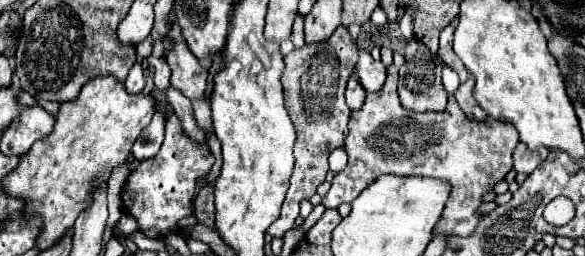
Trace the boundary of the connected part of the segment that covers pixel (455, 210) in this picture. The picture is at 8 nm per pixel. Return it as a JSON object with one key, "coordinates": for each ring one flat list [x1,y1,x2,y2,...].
{"coordinates":[[391,65,387,69,387,79,385,85,377,93,367,93,365,105,359,111,351,113,349,119,349,135,345,139,345,151,349,155,349,163,343,173,335,175,333,185,329,193,323,197,325,209,337,209,341,203,351,203,365,187,369,187,379,175,389,173,389,175,425,175,425,177,435,177,435,179,445,179,451,185,451,195,449,201,441,213,441,221,437,223,435,235,461,235,467,237,473,233,477,227,481,215,477,213,477,207,481,205,483,193,491,191,493,185,513,169,513,149,519,143,517,131,513,125,505,121,497,121,493,117,487,117,485,121,471,121,463,115,459,109,457,101,453,95,449,95,447,109,443,113,415,113,415,111,405,111,399,103,397,95,397,69]]}

